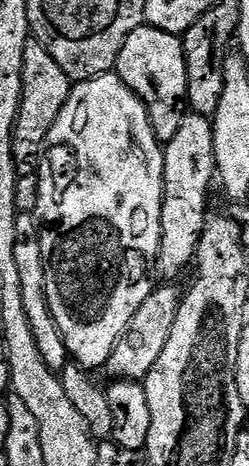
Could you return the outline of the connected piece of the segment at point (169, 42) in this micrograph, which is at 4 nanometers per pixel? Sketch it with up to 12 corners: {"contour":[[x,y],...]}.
{"contour":[[147,23],[118,51],[116,76],[148,106],[160,135],[186,112],[186,93],[158,89],[152,69],[183,58],[177,34]]}

